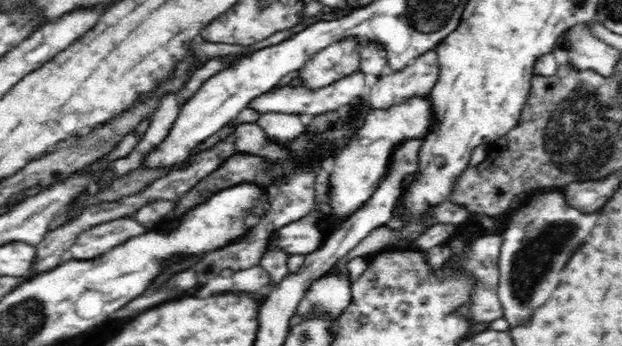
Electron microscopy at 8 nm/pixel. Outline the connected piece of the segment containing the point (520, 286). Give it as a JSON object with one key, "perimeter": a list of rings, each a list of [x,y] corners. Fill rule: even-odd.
{"perimeter":[[[552,189],[552,192],[538,194],[530,198],[522,208],[516,208],[516,212],[510,216],[506,228],[502,233],[502,246],[499,250],[499,279],[497,288],[497,297],[502,305],[503,318],[508,322],[510,329],[516,329],[530,320],[536,308],[540,308],[556,290],[560,284],[560,274],[564,266],[568,264],[570,256],[584,244],[592,228],[596,226],[600,218],[600,210],[585,212],[578,210],[570,202],[568,196],[564,196],[558,189]]]}

